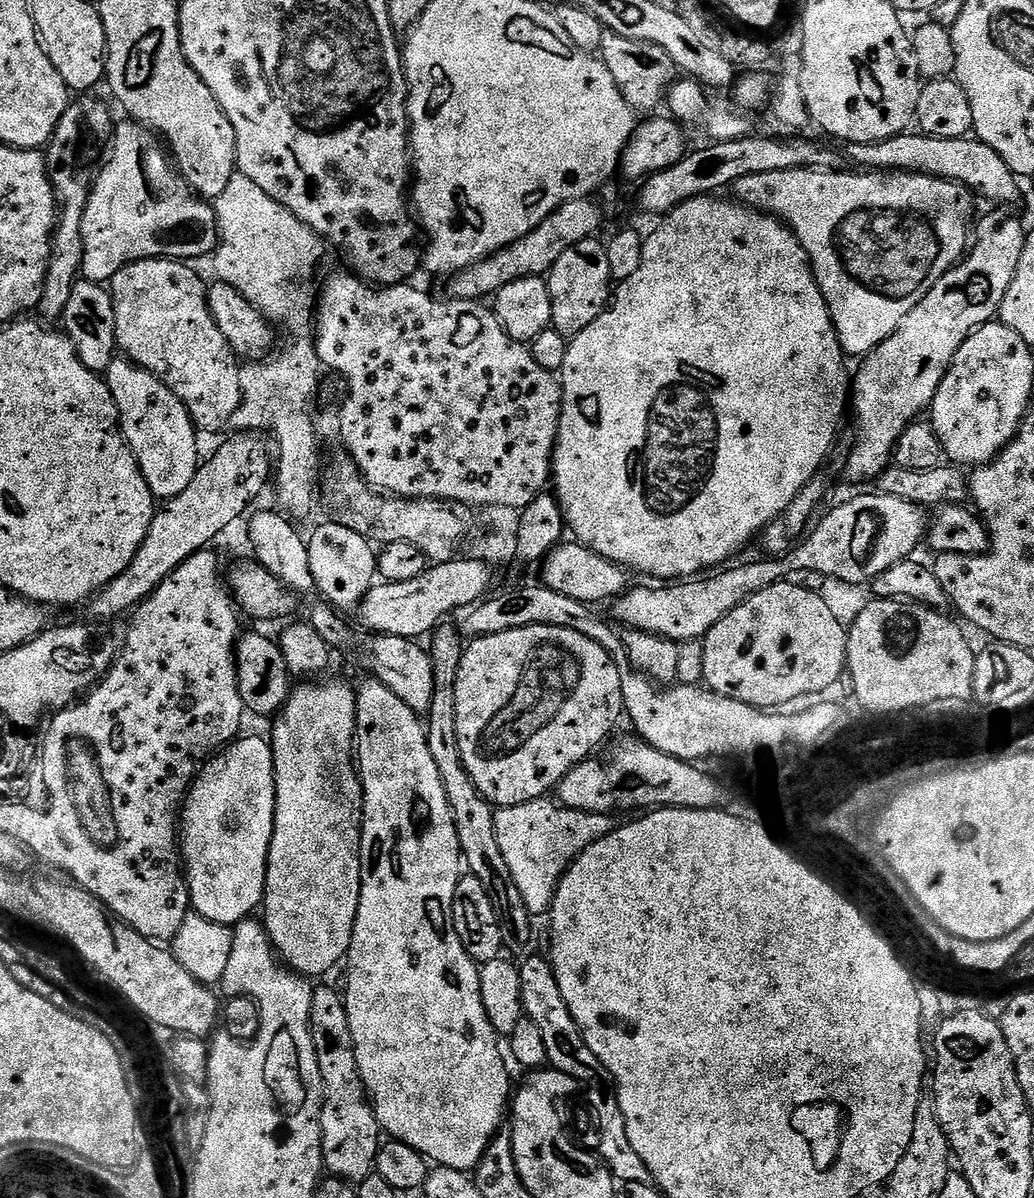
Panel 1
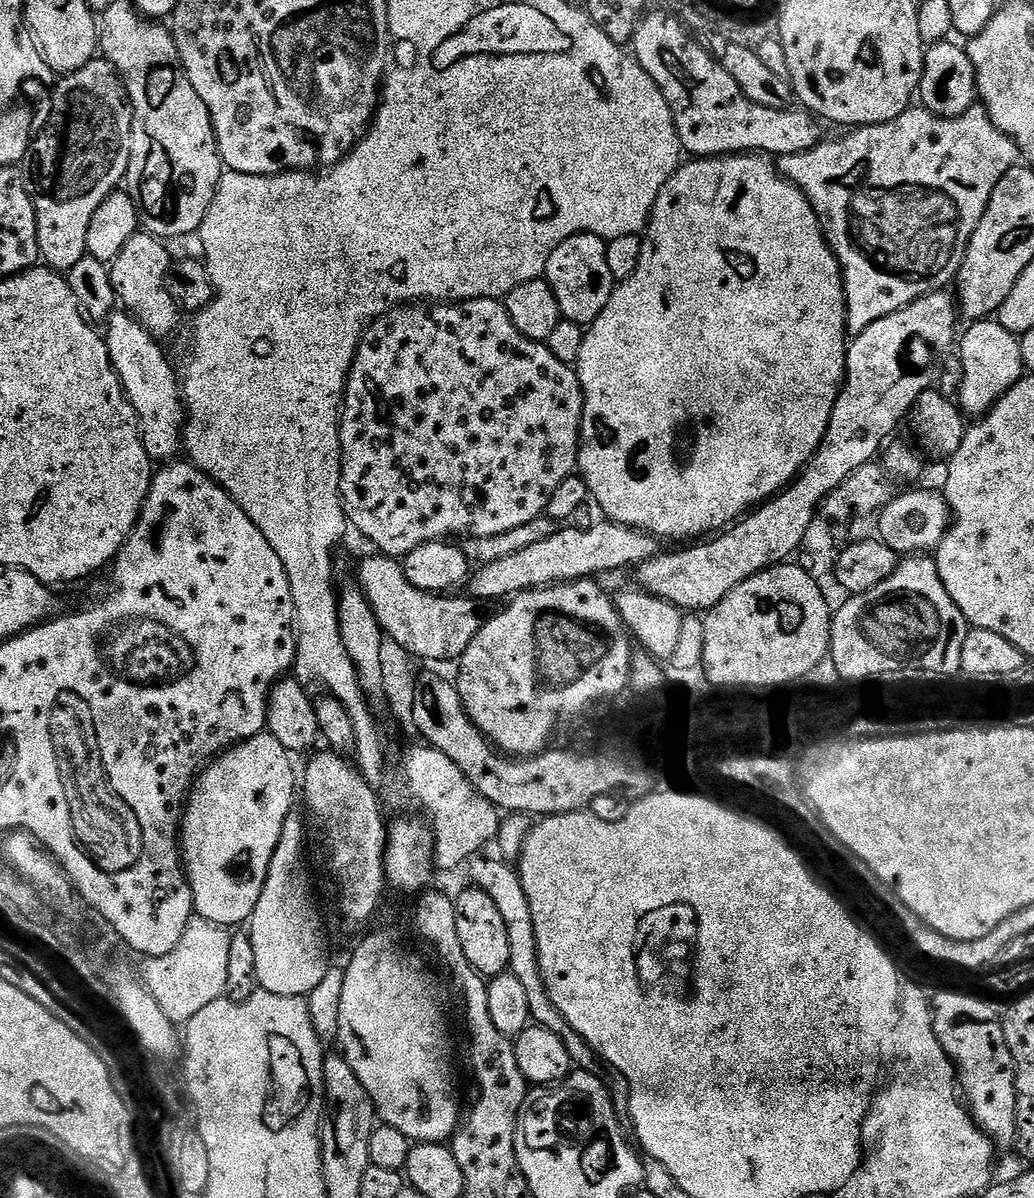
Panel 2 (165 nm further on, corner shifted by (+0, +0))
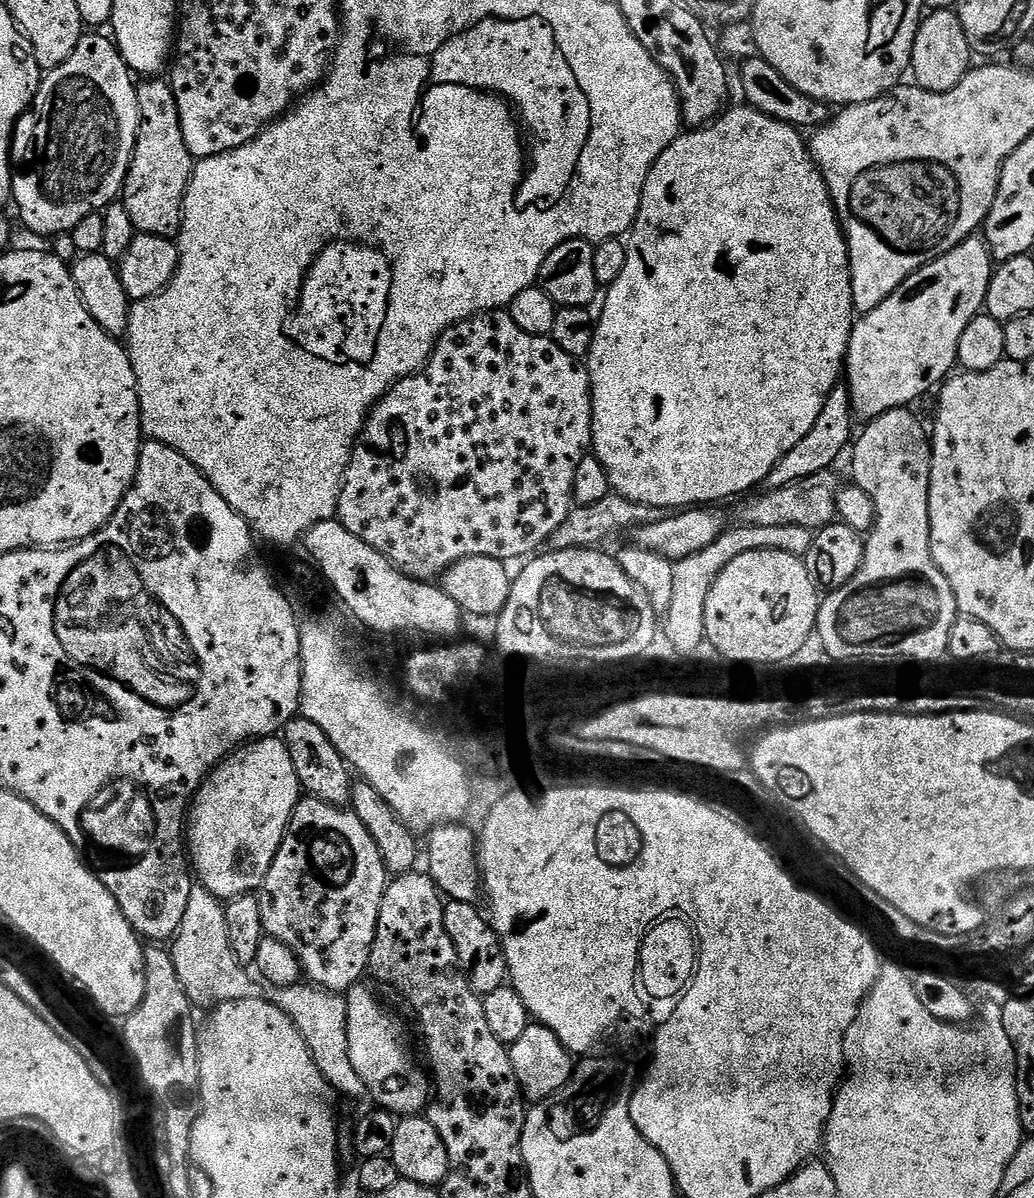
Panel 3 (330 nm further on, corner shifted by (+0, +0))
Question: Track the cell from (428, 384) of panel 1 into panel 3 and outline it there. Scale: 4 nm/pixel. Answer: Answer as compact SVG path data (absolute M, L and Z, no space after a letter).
M507 311L481 312L478 316L472 316L447 328L440 336L428 363L413 376L398 381L372 407L360 439L352 451L344 475L344 485L340 487L336 516L346 530L369 543L384 554L394 567L415 580L435 581L443 577L444 571L454 566L454 562L462 562L462 558L523 561L539 553L547 545L550 534L554 534L554 530L558 530L558 526L566 522L574 507L574 473L578 470L578 462L582 462L582 458L589 455L591 447L592 391L587 367L577 357L566 354L566 350L555 344L551 336L526 334L526 330L520 329Z

